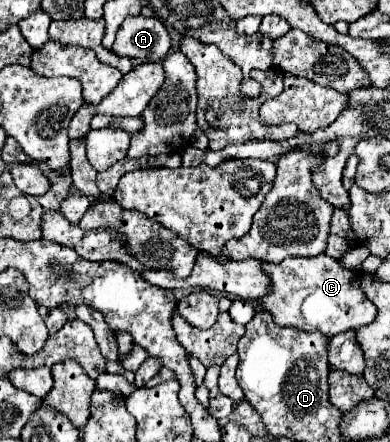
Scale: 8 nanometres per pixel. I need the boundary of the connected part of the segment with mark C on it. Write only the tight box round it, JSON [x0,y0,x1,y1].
[258,254,374,338]

